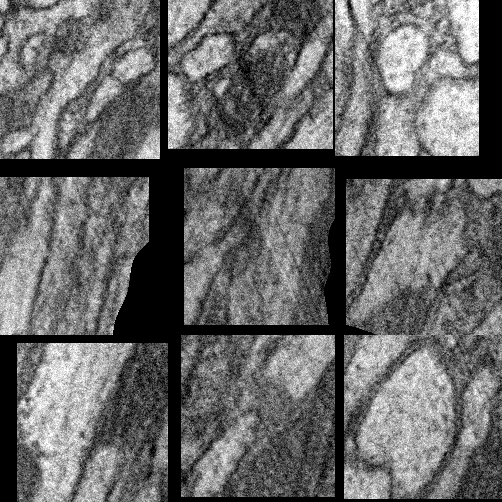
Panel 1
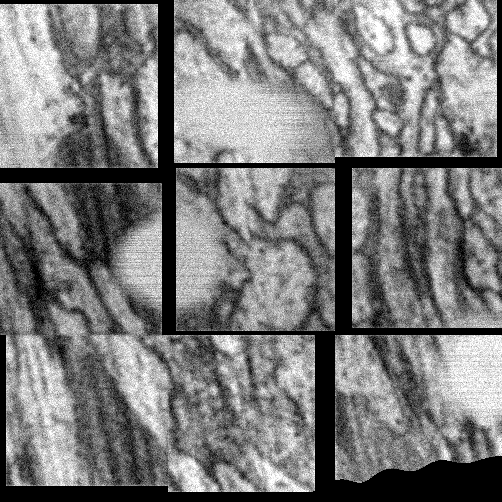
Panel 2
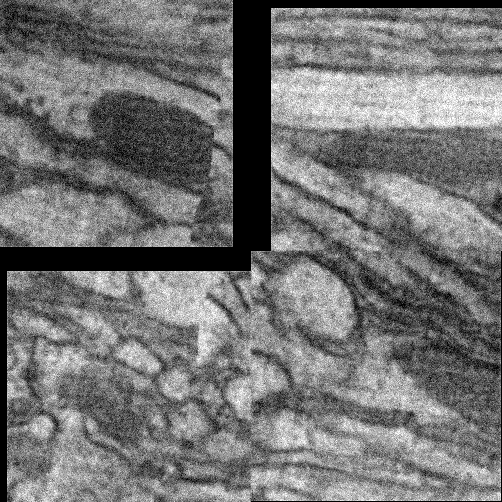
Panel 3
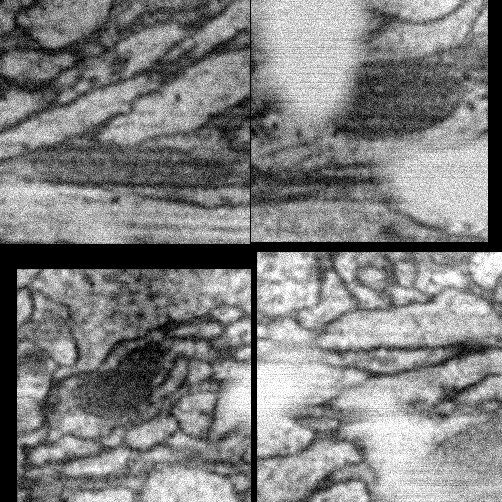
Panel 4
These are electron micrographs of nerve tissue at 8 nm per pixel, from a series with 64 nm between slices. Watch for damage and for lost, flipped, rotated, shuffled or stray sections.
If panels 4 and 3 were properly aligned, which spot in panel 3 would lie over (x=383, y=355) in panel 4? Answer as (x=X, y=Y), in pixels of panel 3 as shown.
(x=349, y=465)

